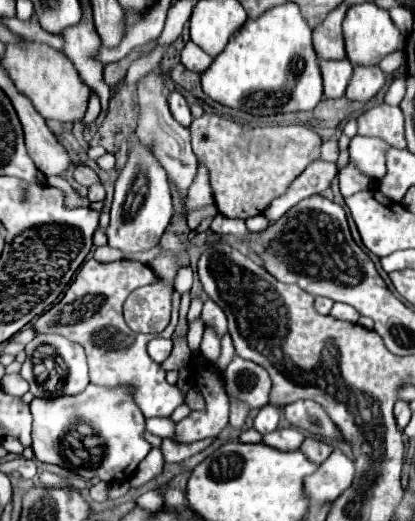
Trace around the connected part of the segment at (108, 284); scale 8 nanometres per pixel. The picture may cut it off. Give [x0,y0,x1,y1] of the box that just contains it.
[32,258,182,418]

